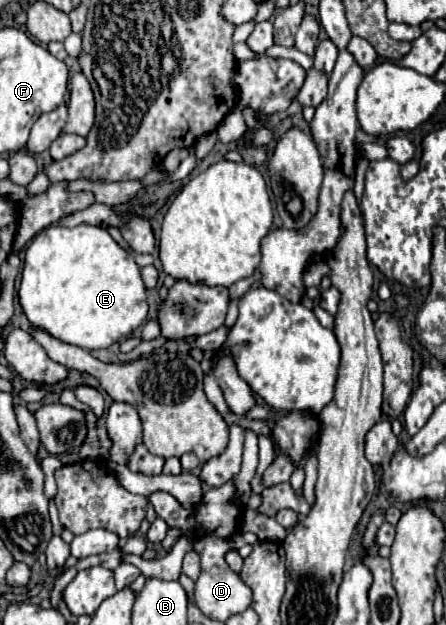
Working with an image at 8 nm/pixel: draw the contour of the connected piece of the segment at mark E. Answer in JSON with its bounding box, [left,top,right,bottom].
[19,226,147,350]

